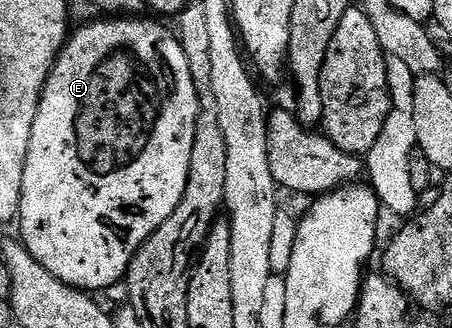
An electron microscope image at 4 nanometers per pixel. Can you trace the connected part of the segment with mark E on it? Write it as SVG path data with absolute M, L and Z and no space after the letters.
M110 16L105 20L95 20L79 25L66 39L66 45L63 46L61 54L54 62L54 71L48 76L46 87L42 90L42 99L38 105L36 112L36 120L32 124L32 140L28 144L28 160L24 164L24 180L22 181L22 199L20 200L20 208L18 209L18 219L16 226L22 229L20 241L22 245L28 248L28 252L32 252L32 256L40 264L44 264L44 268L48 268L48 272L52 272L52 276L56 276L64 284L75 286L77 290L85 290L87 292L95 292L94 290L106 290L109 286L114 286L123 281L130 267L130 262L134 258L134 253L146 243L148 236L152 236L156 232L156 228L160 228L160 224L164 224L164 220L168 220L168 216L172 216L172 212L176 212L176 204L180 204L180 200L184 196L184 188L188 184L188 164L192 160L192 140L196 136L196 120L198 119L198 93L194 87L192 80L192 72L188 72L188 59L184 56L184 48L180 48L177 33L173 29L170 30L165 26L165 21L155 20L153 17L147 16Z

